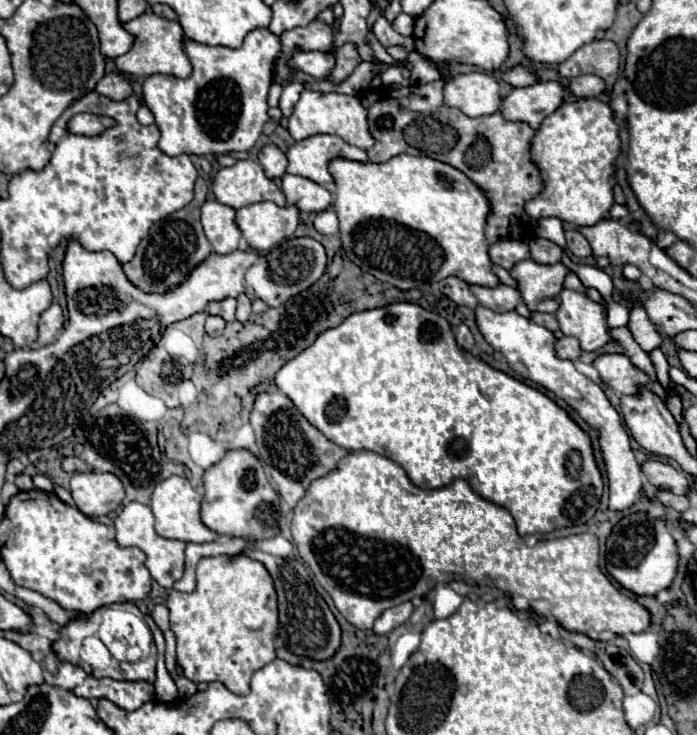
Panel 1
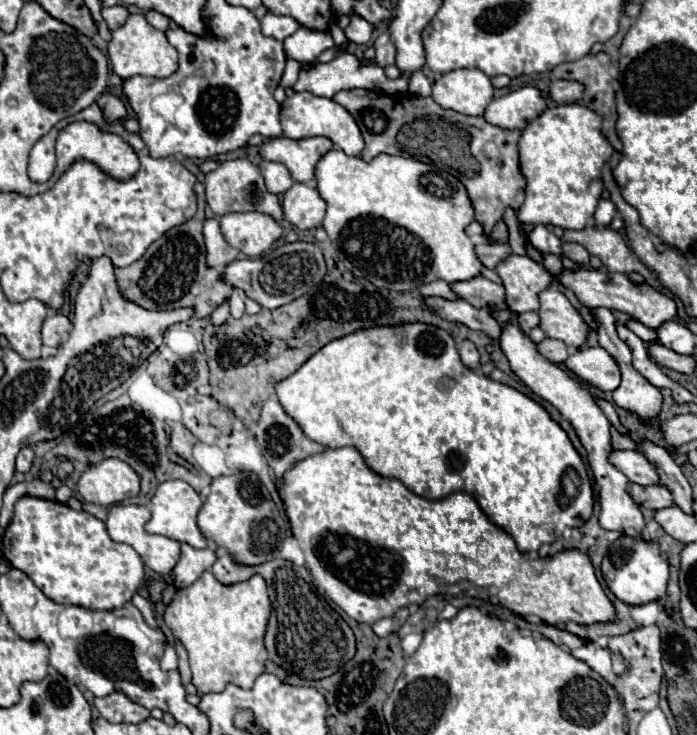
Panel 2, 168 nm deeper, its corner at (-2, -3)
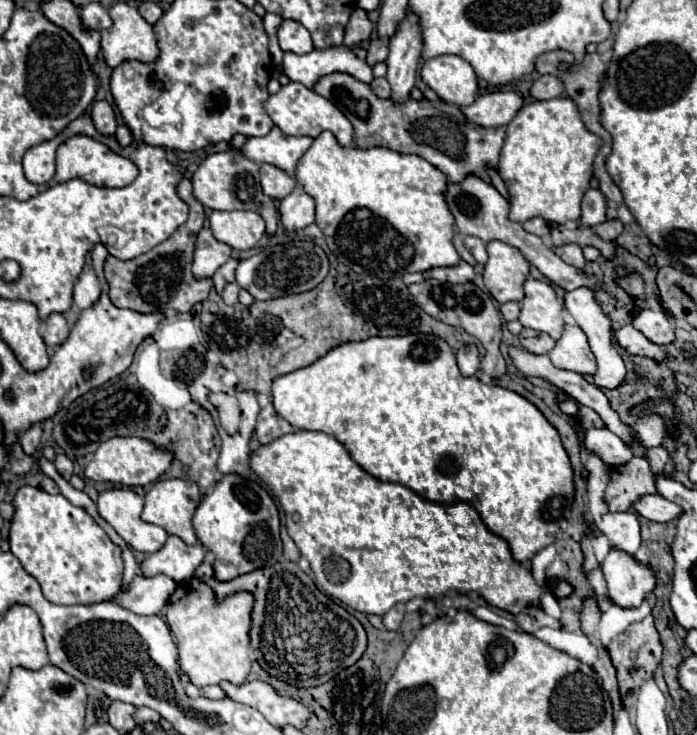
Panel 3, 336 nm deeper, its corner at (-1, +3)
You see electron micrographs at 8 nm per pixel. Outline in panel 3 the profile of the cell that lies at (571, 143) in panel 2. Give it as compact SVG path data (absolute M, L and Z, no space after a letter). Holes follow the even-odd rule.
M552 98L544 102L528 102L524 104L512 122L506 126L506 138L500 152L498 174L504 180L510 194L510 214L508 218L514 222L526 222L530 218L544 218L548 222L564 224L568 220L580 218L580 202L584 192L590 188L592 178L592 162L600 148L600 138L586 130L580 120L580 112L570 98Z

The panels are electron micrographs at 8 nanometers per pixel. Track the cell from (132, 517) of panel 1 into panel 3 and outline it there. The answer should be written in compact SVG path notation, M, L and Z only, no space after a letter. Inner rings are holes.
M114 488L98 494L98 514L138 552L152 554L160 550L168 538L166 530L140 518L144 498L130 488Z

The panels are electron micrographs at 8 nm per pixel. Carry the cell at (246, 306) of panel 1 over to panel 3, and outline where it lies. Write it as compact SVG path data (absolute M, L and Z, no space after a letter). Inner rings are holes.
M236 282L226 284L226 288L222 290L222 300L224 300L226 304L236 304L236 302L238 302L238 290L240 290L240 286L238 286Z

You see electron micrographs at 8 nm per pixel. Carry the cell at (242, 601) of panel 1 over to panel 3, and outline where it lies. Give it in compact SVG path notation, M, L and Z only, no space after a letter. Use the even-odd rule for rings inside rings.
M196 578L180 582L172 598L168 598L168 626L176 636L176 644L180 650L180 672L184 672L190 682L198 688L220 684L228 680L232 684L244 684L250 674L250 612L254 598L248 592L238 592L224 602L216 604L214 592L200 584Z

